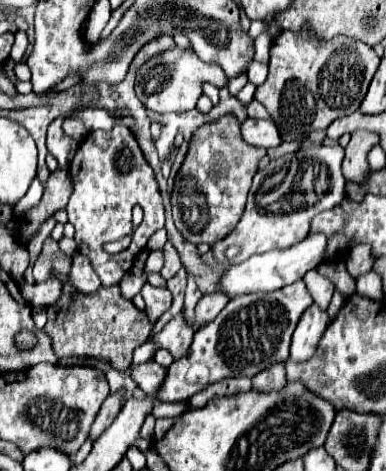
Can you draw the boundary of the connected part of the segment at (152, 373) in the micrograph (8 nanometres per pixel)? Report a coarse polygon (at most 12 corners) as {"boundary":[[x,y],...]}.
{"boundary":[[157,362],[131,368],[131,378],[143,392],[155,392],[165,368]]}

